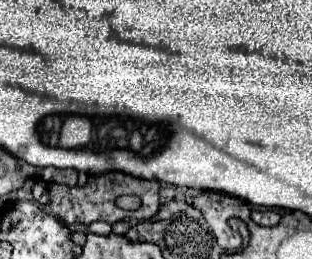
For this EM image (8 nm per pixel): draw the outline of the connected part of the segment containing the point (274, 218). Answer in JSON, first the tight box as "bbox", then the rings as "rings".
{"bbox":[251,208,281,226],"rings":[[[255,208],[251,212],[251,220],[259,226],[275,226],[275,224],[279,224],[279,218],[281,216],[279,216],[277,210],[259,210],[259,208]]]}

